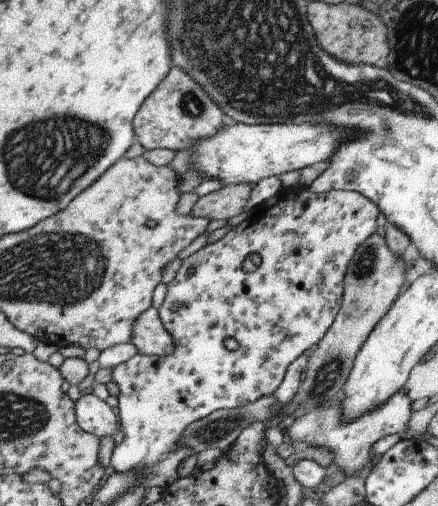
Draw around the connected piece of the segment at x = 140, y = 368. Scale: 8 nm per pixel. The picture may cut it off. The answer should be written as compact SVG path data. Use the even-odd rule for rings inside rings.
M296 185L289 188L281 187L276 193L265 199L262 204L254 207L252 213L246 219L242 219L240 223L226 231L223 237L209 245L202 246L196 252L184 258L174 275L175 279L165 285L166 293L164 299L162 299L162 303L157 308L160 323L169 333L172 333L173 351L166 355L160 354L159 356L145 356L144 354L136 353L111 369L111 381L116 383L119 391L117 395L117 407L115 409L119 423L119 435L112 448L109 459L109 465L114 468L114 472L124 473L126 470L134 470L137 474L141 475L141 482L143 486L147 487L147 490L151 486L165 487L178 478L176 466L182 461L182 458L194 452L177 443L181 431L189 423L203 418L212 410L237 408L238 406L253 402L260 396L272 394L278 385L280 385L285 374L285 369L292 363L292 360L302 355L308 348L314 347L322 339L325 331L333 322L341 304L344 272L347 270L349 259L352 259L356 248L368 236L372 236L375 233L374 231L377 226L376 216L378 214L379 211L374 207L372 200L352 190L330 190L317 194L308 192L304 187L297 187ZM249 253L256 253L260 258L260 262L256 269L246 273L246 271L242 270L242 260ZM190 267L194 267L194 272L188 277L186 271ZM172 303L178 303L180 307L176 311L172 311ZM224 339L234 339L238 343L238 349L236 351L226 349L224 347Z

